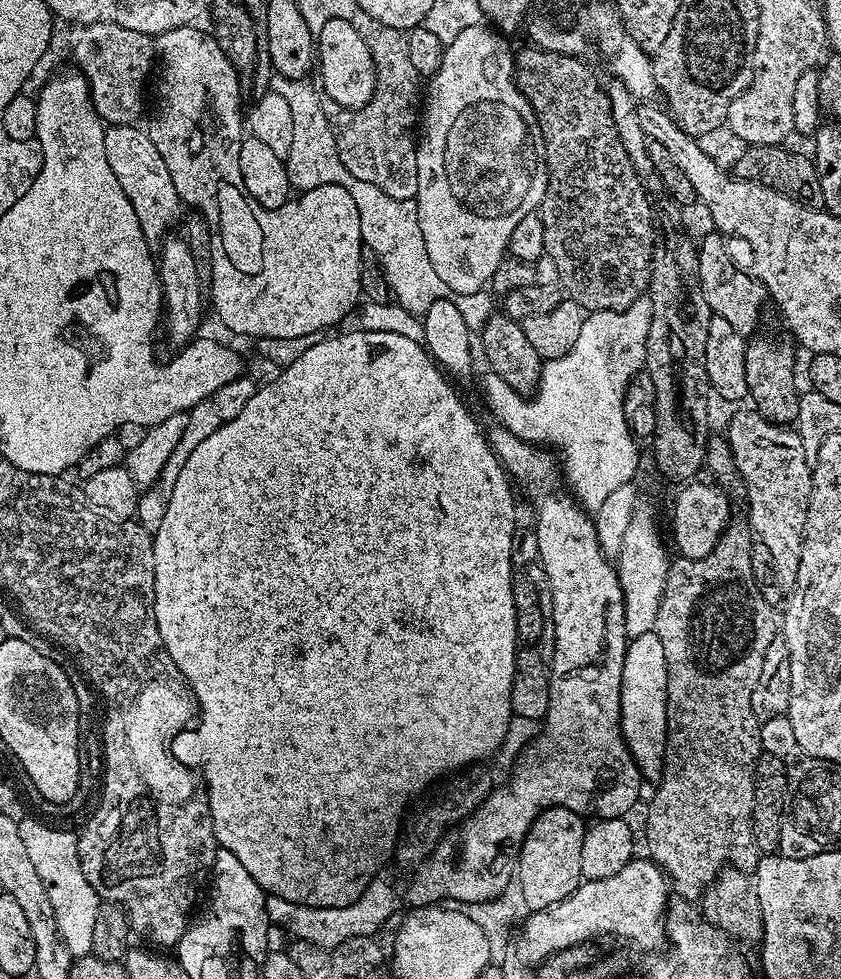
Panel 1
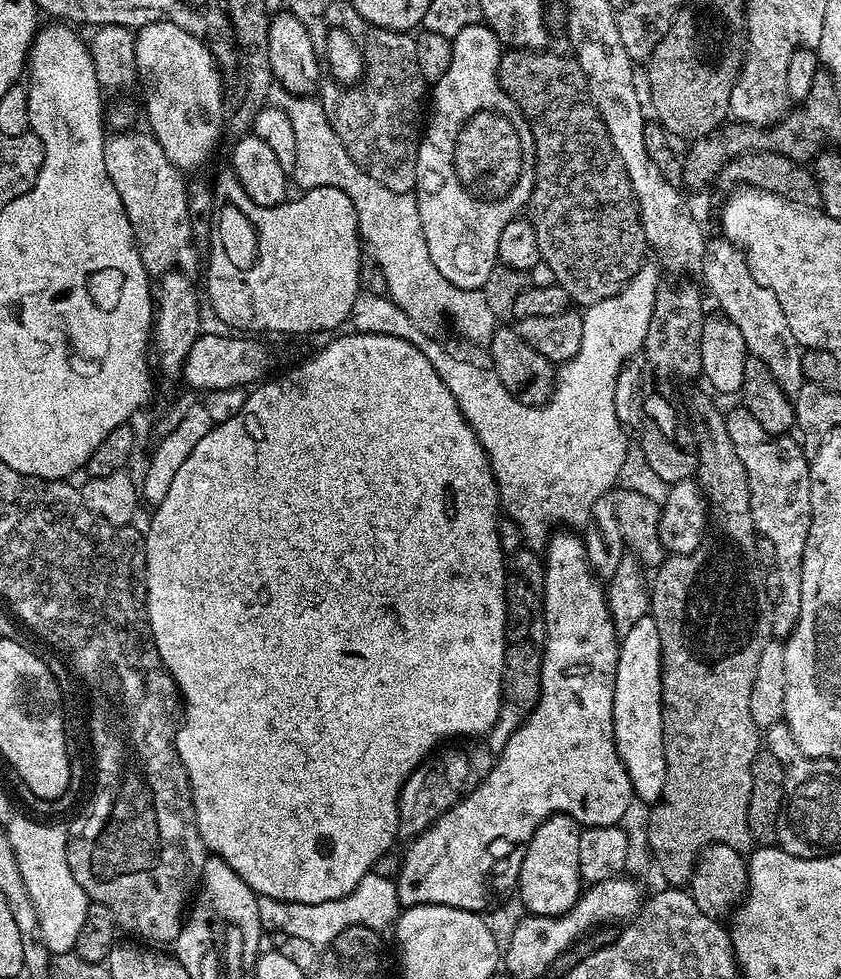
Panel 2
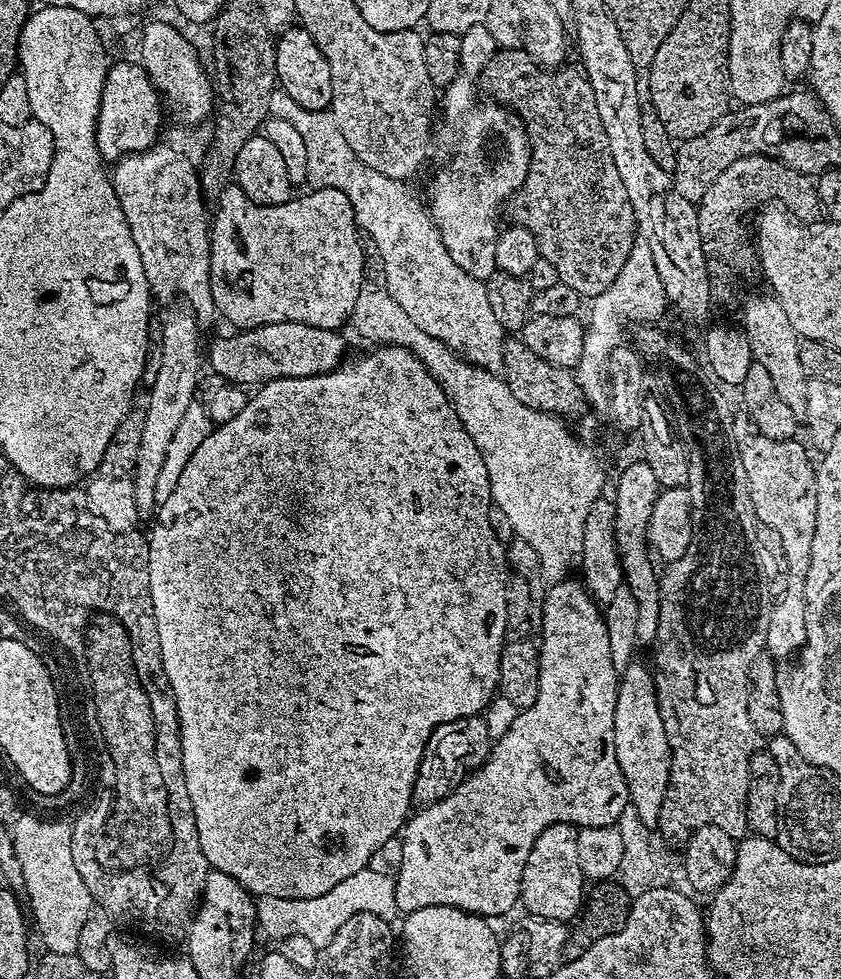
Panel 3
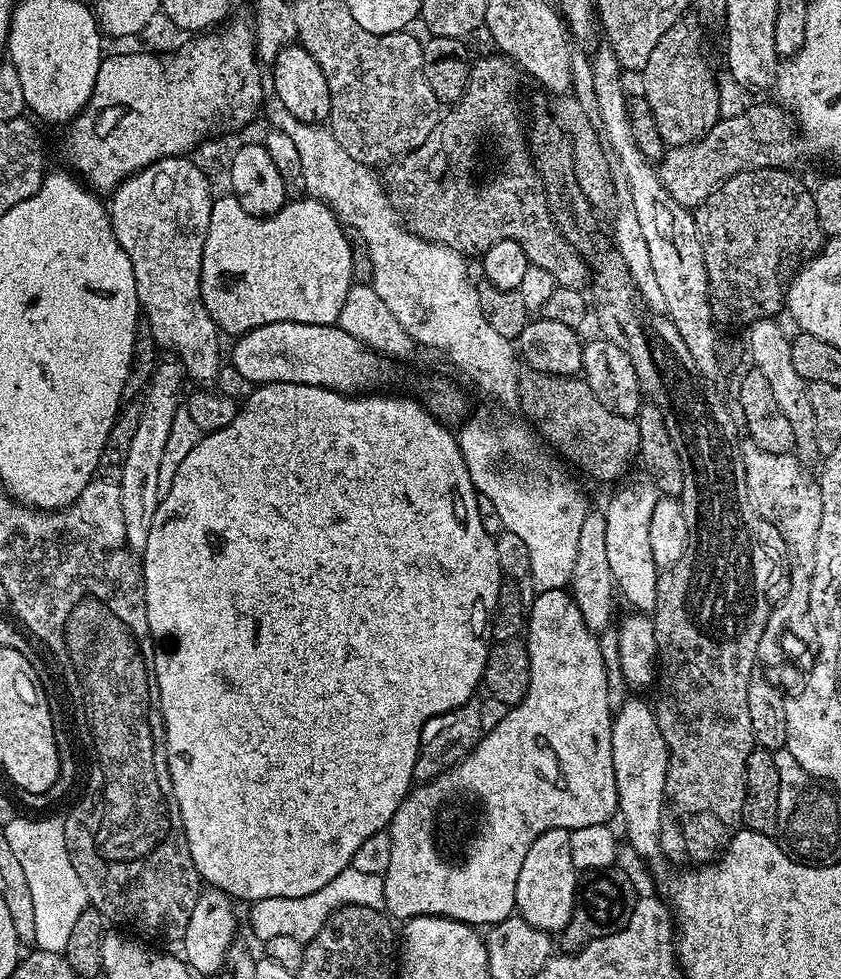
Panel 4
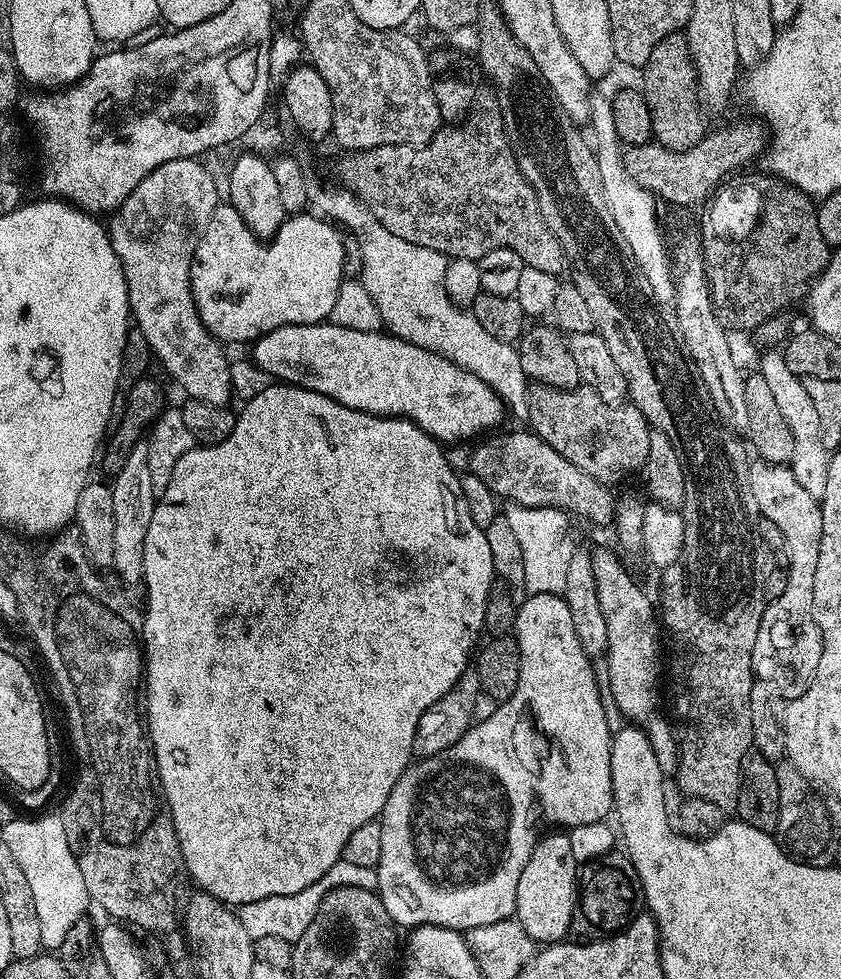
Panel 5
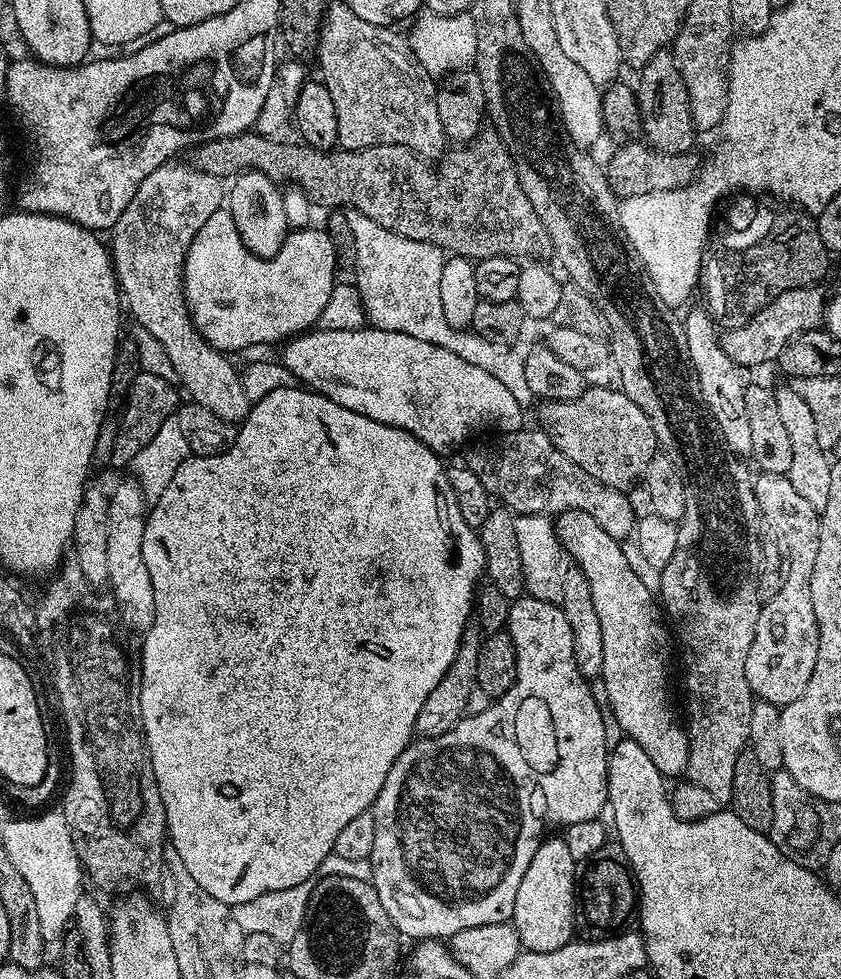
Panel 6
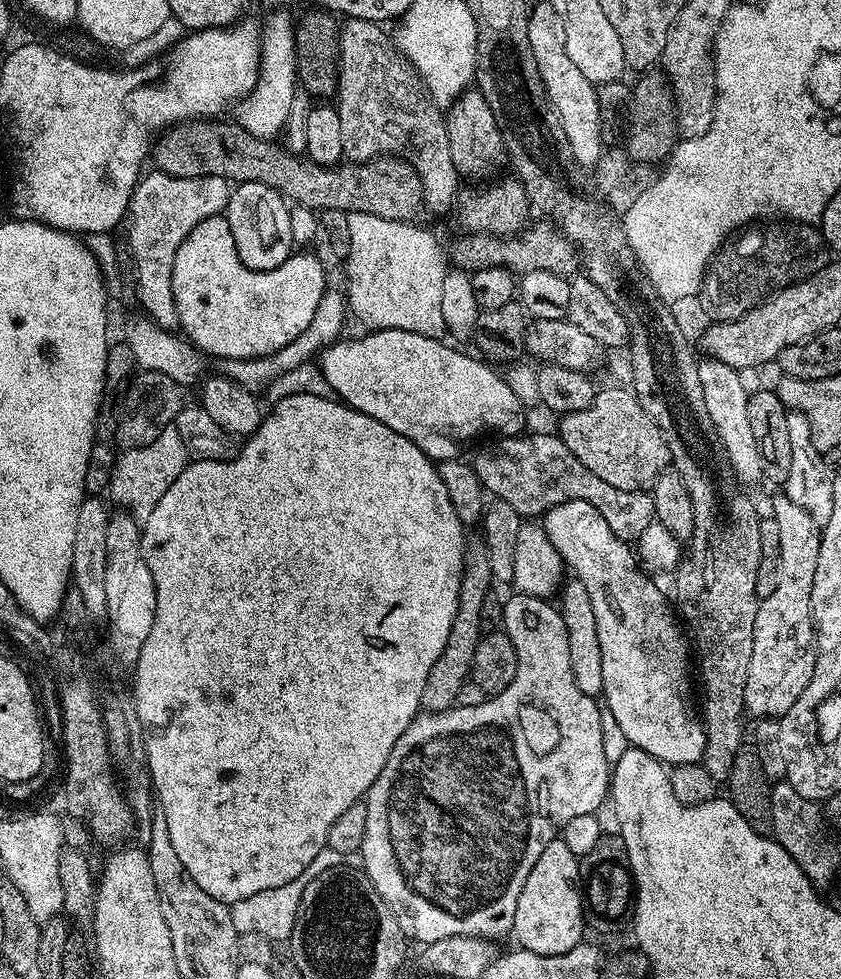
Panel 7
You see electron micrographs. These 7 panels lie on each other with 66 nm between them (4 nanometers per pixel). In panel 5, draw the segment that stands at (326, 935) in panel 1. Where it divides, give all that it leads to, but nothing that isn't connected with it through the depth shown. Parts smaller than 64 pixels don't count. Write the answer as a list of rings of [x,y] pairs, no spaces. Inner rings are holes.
[[[341,858],[337,864],[330,866],[330,870],[326,870],[322,878],[318,878],[318,882],[314,882],[314,886],[306,886],[306,890],[298,890],[298,894],[278,894],[274,898],[258,898],[258,902],[239,905],[238,915],[246,934],[250,934],[253,941],[258,938],[286,938],[294,942],[302,938],[310,922],[314,922],[314,914],[318,914],[318,906],[325,894],[332,888],[346,886],[375,889],[375,868],[353,866]]]

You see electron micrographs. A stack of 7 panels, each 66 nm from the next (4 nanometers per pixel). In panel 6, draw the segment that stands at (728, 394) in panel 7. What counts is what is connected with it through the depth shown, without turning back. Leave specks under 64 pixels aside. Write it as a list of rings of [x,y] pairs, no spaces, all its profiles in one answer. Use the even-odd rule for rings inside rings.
[[[704,306],[689,307],[688,313],[683,313],[682,323],[686,334],[686,350],[690,350],[690,362],[696,371],[700,393],[708,413],[714,418],[718,430],[723,434],[728,449],[737,454],[751,453],[750,421],[746,414],[746,398],[744,390],[746,380],[740,377],[741,369],[722,350],[721,333]]]

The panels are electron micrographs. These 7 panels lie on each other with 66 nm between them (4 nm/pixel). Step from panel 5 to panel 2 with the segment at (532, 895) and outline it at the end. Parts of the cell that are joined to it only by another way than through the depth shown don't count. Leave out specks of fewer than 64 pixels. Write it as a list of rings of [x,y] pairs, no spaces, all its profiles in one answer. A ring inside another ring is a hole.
[[[552,816],[534,830],[528,847],[524,850],[518,881],[518,893],[520,892],[520,900],[524,903],[525,913],[533,916],[561,916],[569,912],[580,899],[582,881],[578,866],[578,838],[581,831],[581,825],[572,816]]]

